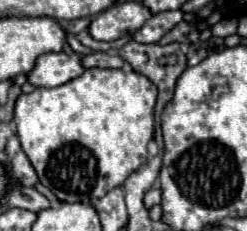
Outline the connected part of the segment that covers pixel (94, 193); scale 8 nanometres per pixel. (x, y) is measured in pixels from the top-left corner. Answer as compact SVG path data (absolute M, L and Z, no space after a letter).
M85 69L83 75L59 87L19 95L17 137L39 181L63 203L95 201L147 163L155 99L157 87L145 75L123 69Z

